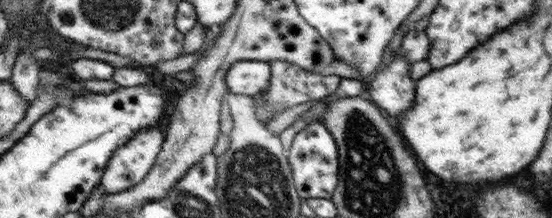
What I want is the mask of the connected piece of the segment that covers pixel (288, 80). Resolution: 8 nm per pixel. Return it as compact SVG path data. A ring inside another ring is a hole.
M274 61L269 63L273 79L270 87L266 91L264 100L254 97L255 118L265 126L276 114L282 111L314 99L321 100L328 95L333 95L339 87L341 77L338 75L316 74L305 71L299 66L293 65L288 61Z

